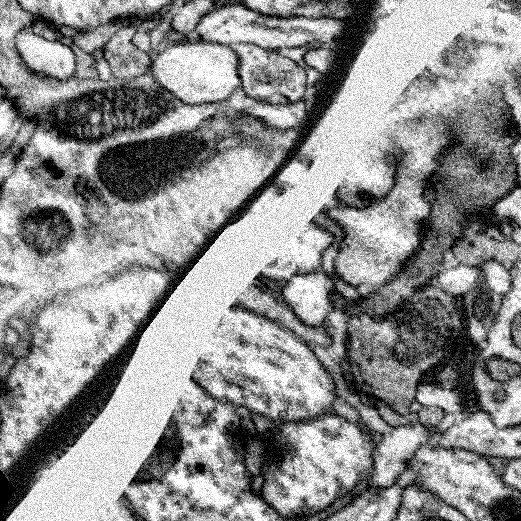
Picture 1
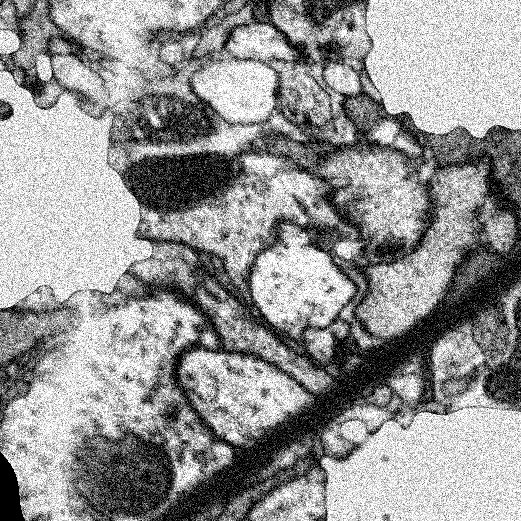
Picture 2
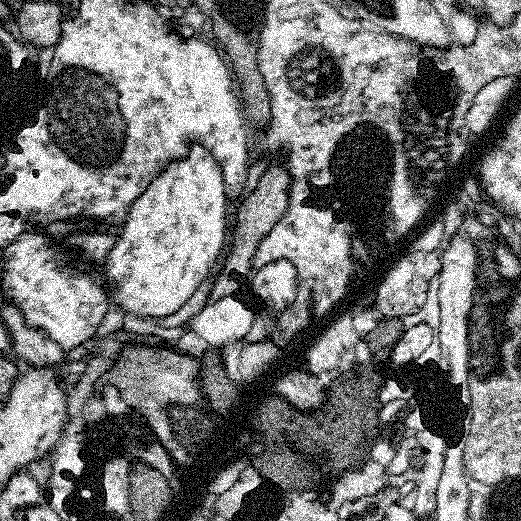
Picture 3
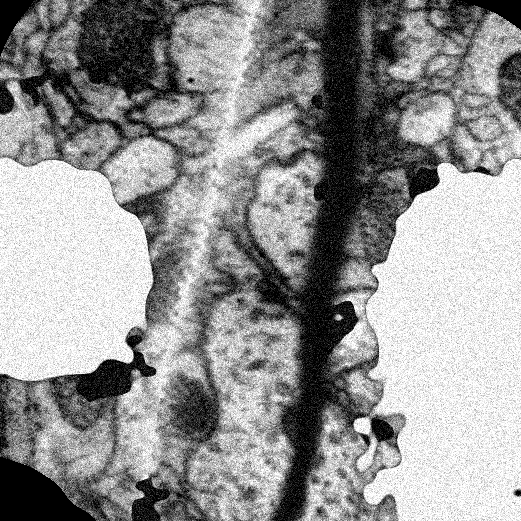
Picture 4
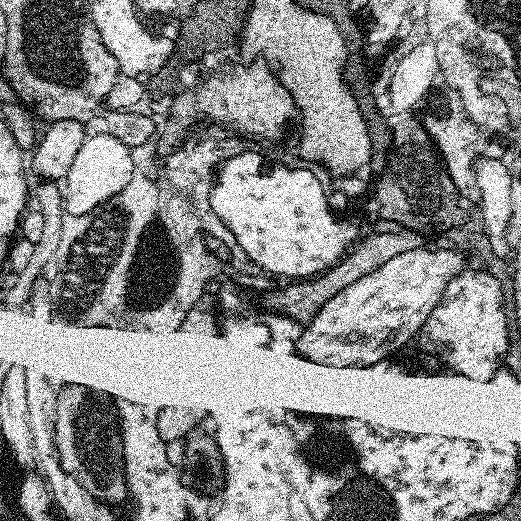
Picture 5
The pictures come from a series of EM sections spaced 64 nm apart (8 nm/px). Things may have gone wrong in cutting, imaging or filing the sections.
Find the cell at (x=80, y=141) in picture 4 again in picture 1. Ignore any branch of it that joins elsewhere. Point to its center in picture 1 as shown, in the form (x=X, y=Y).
(x=232, y=26)

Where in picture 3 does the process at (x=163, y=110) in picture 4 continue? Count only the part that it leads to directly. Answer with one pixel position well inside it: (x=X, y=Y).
(x=415, y=341)

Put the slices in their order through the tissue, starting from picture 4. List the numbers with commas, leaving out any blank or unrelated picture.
4, 5, 2, 1, 3

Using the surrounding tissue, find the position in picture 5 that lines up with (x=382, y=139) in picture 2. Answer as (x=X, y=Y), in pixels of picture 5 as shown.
(x=194, y=94)

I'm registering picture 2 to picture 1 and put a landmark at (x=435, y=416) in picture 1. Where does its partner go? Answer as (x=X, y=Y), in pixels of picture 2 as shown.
(x=383, y=406)

